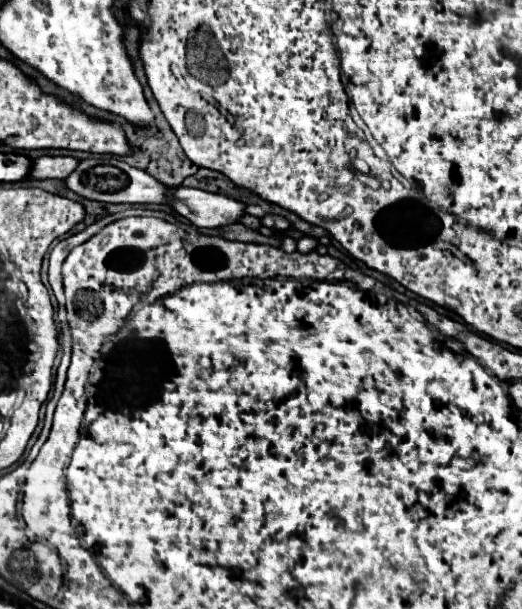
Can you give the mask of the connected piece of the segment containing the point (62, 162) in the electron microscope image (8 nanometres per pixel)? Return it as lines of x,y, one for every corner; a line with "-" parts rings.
40,156
34,160
34,168
30,172
32,178
68,178
76,166
80,164
74,156

